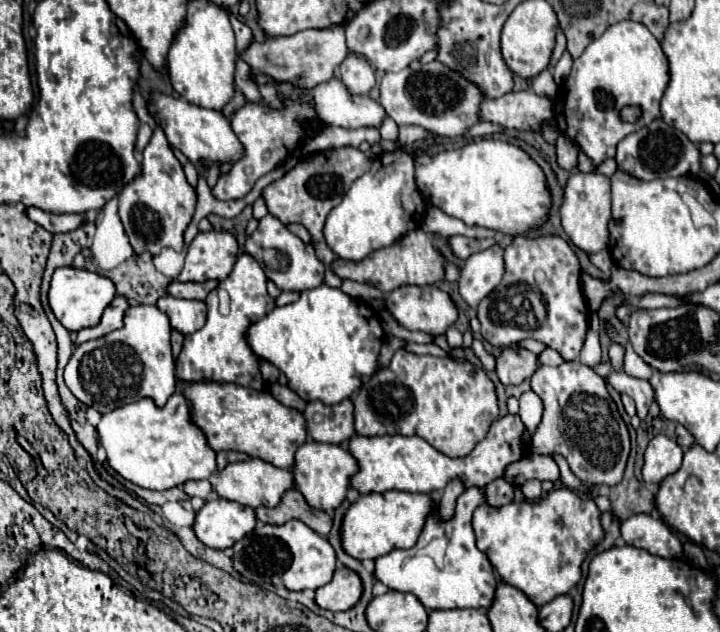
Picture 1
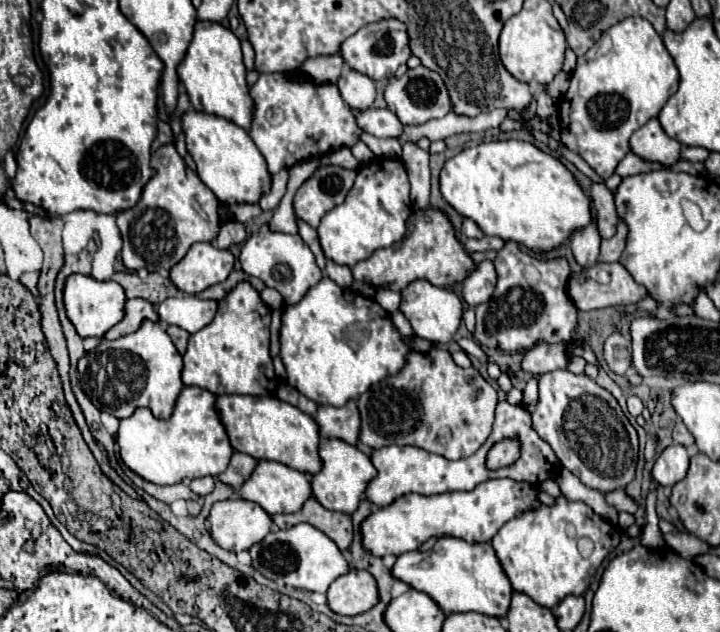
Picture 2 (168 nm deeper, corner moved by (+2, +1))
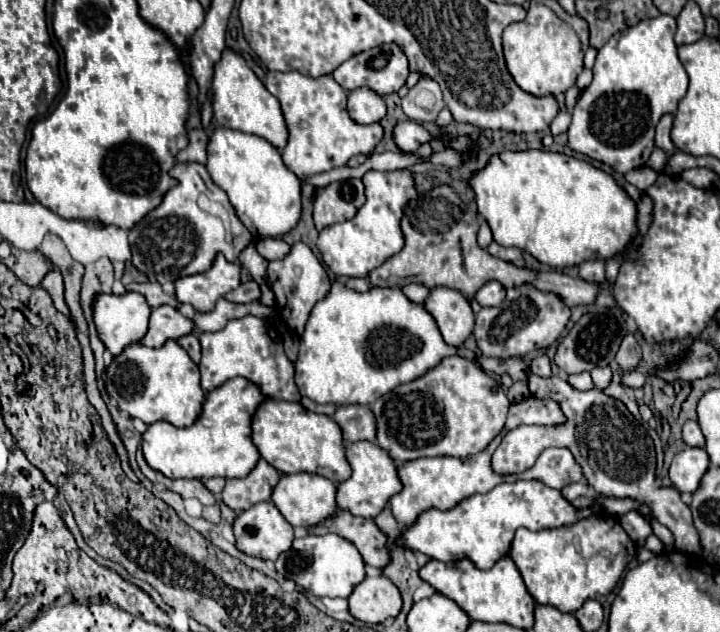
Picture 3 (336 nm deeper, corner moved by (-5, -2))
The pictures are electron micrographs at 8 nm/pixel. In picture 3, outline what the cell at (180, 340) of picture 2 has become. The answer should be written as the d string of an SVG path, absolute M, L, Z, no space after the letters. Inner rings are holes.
M187 333L187 335L179 337L179 339L177 339L177 343L179 343L187 353L189 353L189 357L191 357L195 363L199 363L199 359L201 359L201 345L199 345L197 335Z

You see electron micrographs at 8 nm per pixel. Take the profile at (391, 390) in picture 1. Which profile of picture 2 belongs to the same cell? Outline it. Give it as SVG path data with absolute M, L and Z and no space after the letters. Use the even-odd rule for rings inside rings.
M432 348L426 354L412 352L398 374L374 384L358 398L362 416L360 442L372 450L396 444L418 446L448 460L466 458L490 436L496 402L496 390L478 370L456 366L448 350Z

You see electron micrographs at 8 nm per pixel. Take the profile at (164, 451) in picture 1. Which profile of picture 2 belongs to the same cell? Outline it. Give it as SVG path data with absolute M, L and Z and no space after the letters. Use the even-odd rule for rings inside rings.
M186 386L178 396L174 414L170 420L158 420L148 408L138 408L134 416L122 420L118 430L120 456L126 466L130 466L142 478L166 486L178 484L202 476L218 476L230 464L234 452L226 428L214 408L216 394L198 386Z

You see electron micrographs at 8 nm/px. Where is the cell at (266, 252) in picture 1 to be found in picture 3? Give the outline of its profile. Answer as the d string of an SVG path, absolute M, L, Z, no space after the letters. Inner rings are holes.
M295 243L283 259L269 261L269 265L267 265L267 283L275 293L279 315L283 317L283 321L297 335L301 335L313 305L319 299L323 299L329 293L329 287L331 287L331 281L329 281L329 275L325 271L325 267L315 257L315 253L309 249L309 245L305 245L305 243Z

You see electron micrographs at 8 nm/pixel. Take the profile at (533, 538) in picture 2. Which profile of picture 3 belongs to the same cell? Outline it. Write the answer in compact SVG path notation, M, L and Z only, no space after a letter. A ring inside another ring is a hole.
M589 515L557 529L519 529L509 551L531 597L537 603L557 607L563 613L577 611L587 599L609 595L635 555L635 543L613 517L603 515Z

